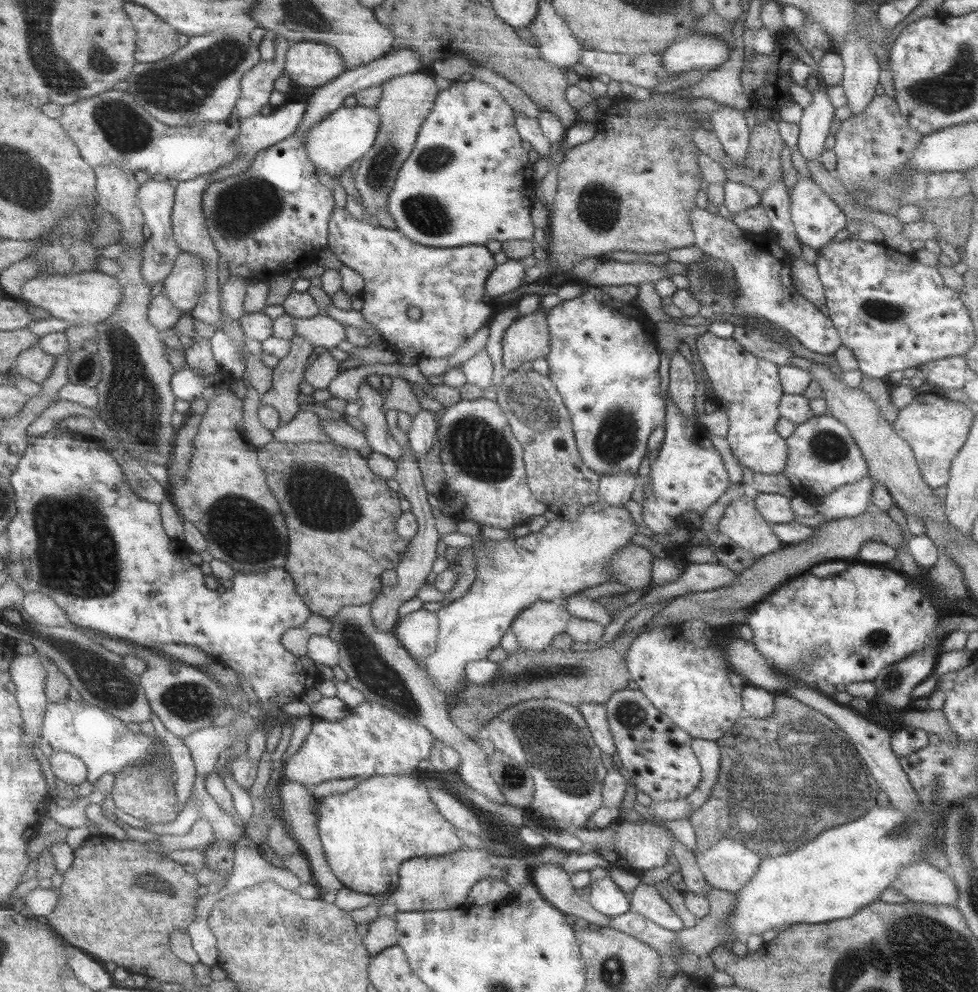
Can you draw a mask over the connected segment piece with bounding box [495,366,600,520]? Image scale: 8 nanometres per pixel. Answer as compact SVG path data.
M532 366L531 370L524 367L513 372L505 371L505 377L495 390L496 400L503 407L508 416L515 436L522 442L524 459L528 470L528 482L531 491L540 502L548 506L549 512L563 520L578 520L580 512L587 506L600 500L598 493L598 474L591 470L582 461L578 440L574 431L574 424L570 410L567 408L562 394L558 391L550 376L537 372Z

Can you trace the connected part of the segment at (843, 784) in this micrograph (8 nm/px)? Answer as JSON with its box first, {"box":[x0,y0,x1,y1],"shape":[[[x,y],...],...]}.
{"box":[689,696,880,859],"shape":[[[775,696],[773,712],[766,718],[753,719],[746,714],[742,714],[735,722],[735,725],[716,741],[716,744],[720,751],[720,769],[718,770],[717,782],[712,786],[711,792],[707,795],[706,800],[703,801],[702,806],[695,809],[689,818],[695,830],[695,849],[692,850],[695,855],[701,854],[706,848],[721,839],[735,840],[755,854],[758,854],[761,859],[767,856],[785,854],[785,852],[789,853],[793,850],[799,850],[801,845],[813,840],[823,830],[827,830],[831,826],[835,827],[835,824],[839,826],[856,820],[858,817],[863,817],[863,814],[877,802],[877,792],[880,789],[871,774],[869,774],[869,770],[865,767],[859,754],[853,749],[848,737],[831,720],[791,696]]]}

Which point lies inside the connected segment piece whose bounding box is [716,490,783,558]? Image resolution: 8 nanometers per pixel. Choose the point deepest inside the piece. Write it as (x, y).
(740, 520)

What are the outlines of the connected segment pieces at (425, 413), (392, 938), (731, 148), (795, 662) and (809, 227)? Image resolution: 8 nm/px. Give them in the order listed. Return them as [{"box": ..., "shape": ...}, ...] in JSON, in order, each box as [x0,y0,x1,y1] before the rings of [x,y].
[{"box":[407,409,438,458],"shape":[[[421,409],[414,418],[413,425],[407,435],[410,446],[417,456],[419,458],[427,456],[433,450],[438,436],[436,412]]]},{"box":[363,916,400,957],"shape":[[[379,916],[370,923],[369,932],[363,937],[373,957],[381,954],[386,948],[397,945],[400,932],[396,916]]]},{"box":[710,105,750,162],"shape":[[[721,105],[719,111],[710,114],[713,133],[731,162],[742,162],[747,154],[750,131],[743,113],[731,106]]]},{"box":[745,560,939,686],"shape":[[[857,560],[848,561],[847,567],[843,571],[833,576],[826,578],[817,578],[809,572],[791,578],[786,584],[777,587],[770,595],[764,597],[753,605],[752,611],[747,615],[745,624],[749,625],[753,638],[749,641],[759,651],[759,654],[765,659],[765,662],[771,665],[775,670],[778,670],[786,677],[792,678],[793,682],[801,682],[815,686],[817,681],[825,680],[833,686],[851,684],[851,682],[872,682],[873,679],[883,670],[888,664],[895,664],[908,656],[912,656],[928,646],[936,634],[936,624],[938,624],[939,612],[937,607],[933,607],[927,597],[924,597],[918,589],[905,583],[905,578],[900,572],[896,572],[890,568],[884,568],[881,565],[865,564]]]},{"box":[789,175,845,251],"shape":[[[797,175],[799,180],[791,189],[789,198],[789,216],[791,224],[795,228],[795,236],[799,244],[806,245],[817,251],[820,247],[827,245],[839,230],[845,228],[845,216],[831,198],[827,196],[810,178],[804,179]]]}]

